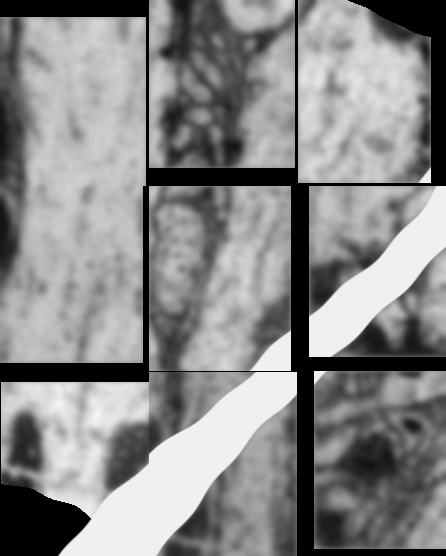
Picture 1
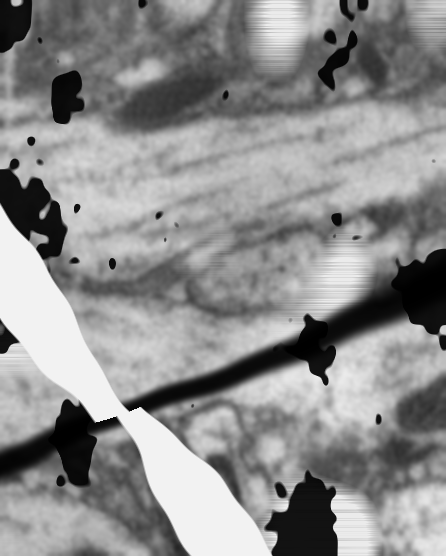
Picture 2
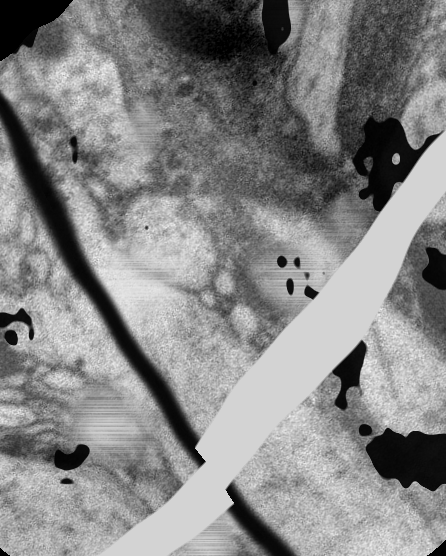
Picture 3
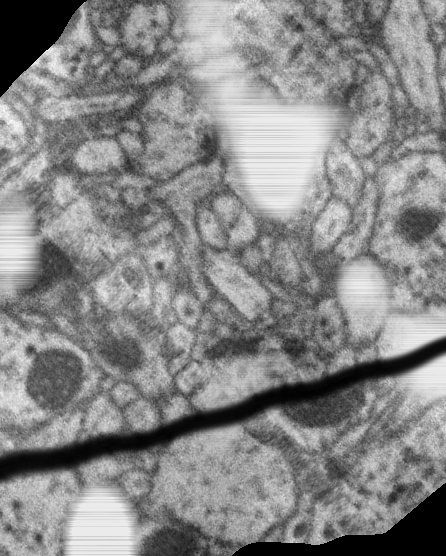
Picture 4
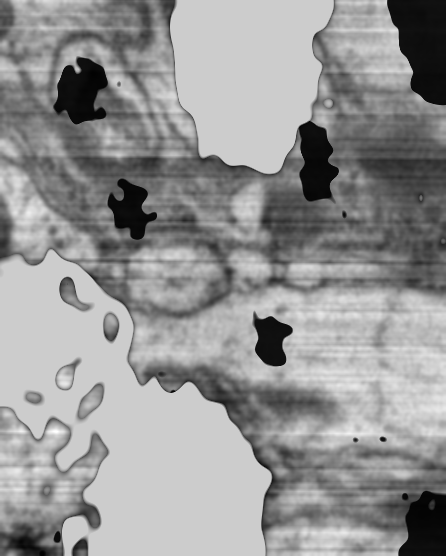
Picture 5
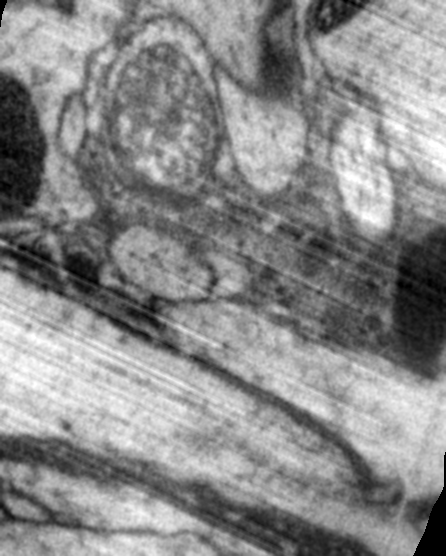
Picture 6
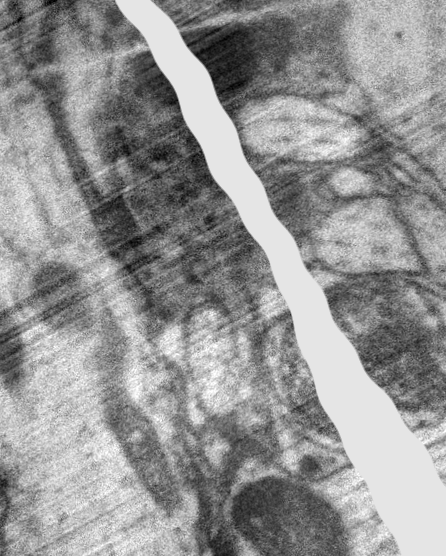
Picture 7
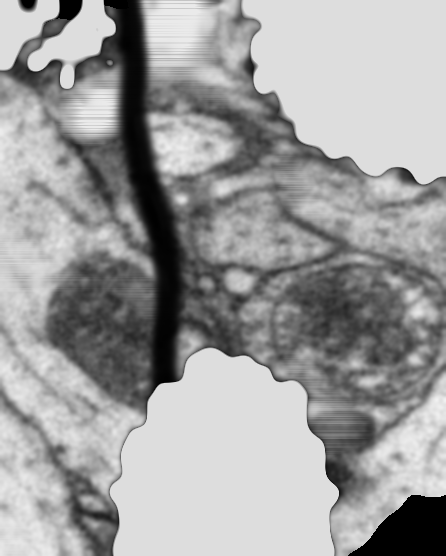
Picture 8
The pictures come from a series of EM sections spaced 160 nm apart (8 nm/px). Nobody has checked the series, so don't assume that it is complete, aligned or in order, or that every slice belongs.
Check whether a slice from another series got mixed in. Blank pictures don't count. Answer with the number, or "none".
4

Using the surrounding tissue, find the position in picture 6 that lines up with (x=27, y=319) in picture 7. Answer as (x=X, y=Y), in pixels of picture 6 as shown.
(x=163, y=457)

